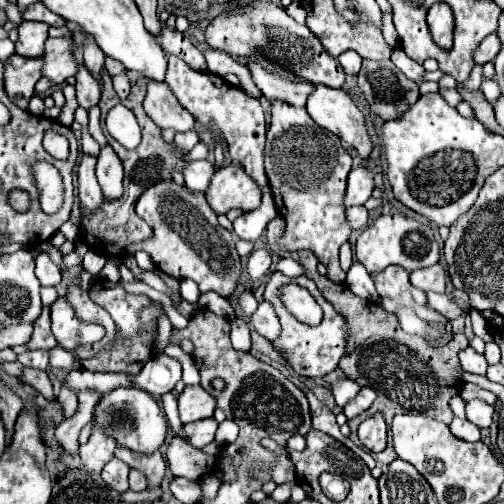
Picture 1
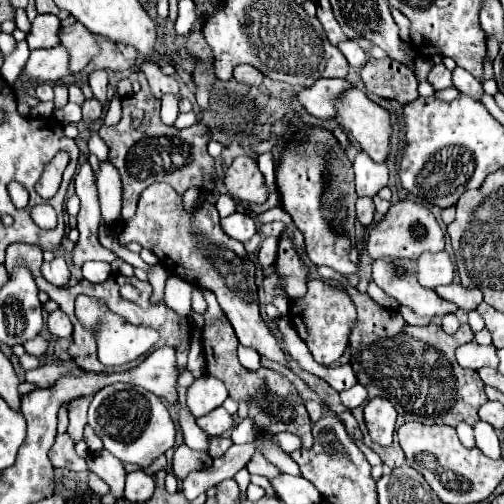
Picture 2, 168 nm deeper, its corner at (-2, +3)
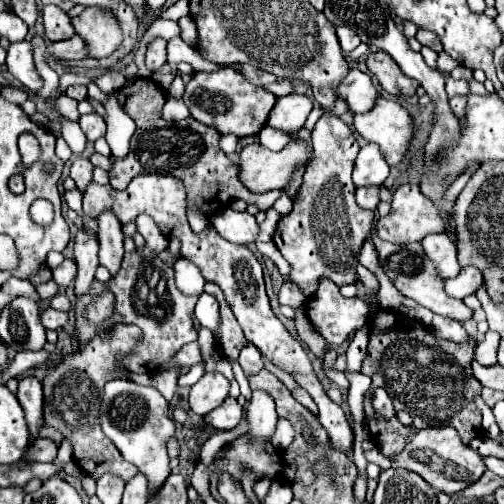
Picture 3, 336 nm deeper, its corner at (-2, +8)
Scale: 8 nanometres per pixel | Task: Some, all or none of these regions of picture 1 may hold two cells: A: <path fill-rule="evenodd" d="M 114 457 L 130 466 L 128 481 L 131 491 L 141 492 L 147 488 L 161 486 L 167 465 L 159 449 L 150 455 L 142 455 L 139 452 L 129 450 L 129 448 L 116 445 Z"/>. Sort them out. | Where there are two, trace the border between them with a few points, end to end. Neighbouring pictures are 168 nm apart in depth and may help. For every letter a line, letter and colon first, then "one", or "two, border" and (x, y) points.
A: two, border (130, 469), (135, 468), (139, 470), (145, 476), (148, 487)

